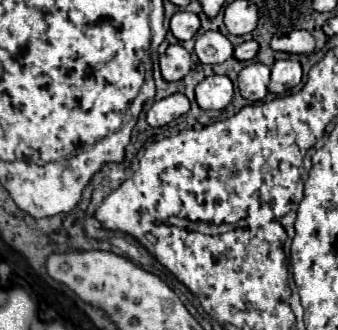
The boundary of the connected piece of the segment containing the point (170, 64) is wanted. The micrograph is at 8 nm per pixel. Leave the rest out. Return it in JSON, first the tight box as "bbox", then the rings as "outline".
{"bbox":[160,45,190,81],"outline":[[[170,45],[166,53],[160,57],[160,71],[166,81],[180,81],[190,71],[190,53],[180,45]]]}

